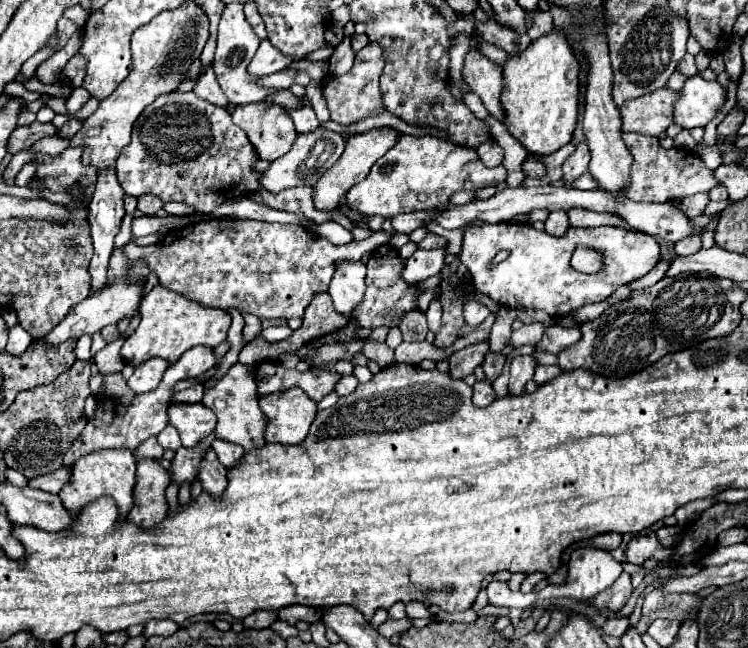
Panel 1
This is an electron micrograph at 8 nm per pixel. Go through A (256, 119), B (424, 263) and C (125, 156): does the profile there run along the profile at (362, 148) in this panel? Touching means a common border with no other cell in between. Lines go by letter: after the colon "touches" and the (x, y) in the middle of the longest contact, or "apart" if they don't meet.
A: apart
B: apart
C: touches (315, 204)

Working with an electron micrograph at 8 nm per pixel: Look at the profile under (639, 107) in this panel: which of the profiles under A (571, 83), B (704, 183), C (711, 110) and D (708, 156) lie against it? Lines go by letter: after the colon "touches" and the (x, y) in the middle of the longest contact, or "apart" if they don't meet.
A: apart
B: touches (640, 133)
C: touches (673, 107)
D: apart

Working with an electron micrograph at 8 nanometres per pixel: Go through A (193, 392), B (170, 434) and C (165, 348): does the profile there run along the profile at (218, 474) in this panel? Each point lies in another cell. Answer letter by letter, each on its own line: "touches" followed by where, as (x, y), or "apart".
A: apart
B: apart
C: apart

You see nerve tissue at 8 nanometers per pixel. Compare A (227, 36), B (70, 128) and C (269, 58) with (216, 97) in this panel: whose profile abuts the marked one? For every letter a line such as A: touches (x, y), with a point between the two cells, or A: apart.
A: touches (219, 84)
B: apart
C: apart

